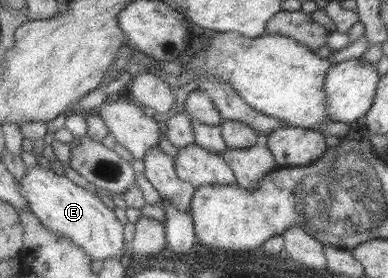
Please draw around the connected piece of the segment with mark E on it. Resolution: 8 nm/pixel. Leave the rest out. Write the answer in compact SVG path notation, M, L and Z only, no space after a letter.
M36 163L29 167L26 177L19 182L19 190L30 203L34 214L50 229L70 237L74 243L86 250L92 258L104 261L122 256L122 223L114 216L113 209L106 207L94 192L86 191L64 175L58 175Z

